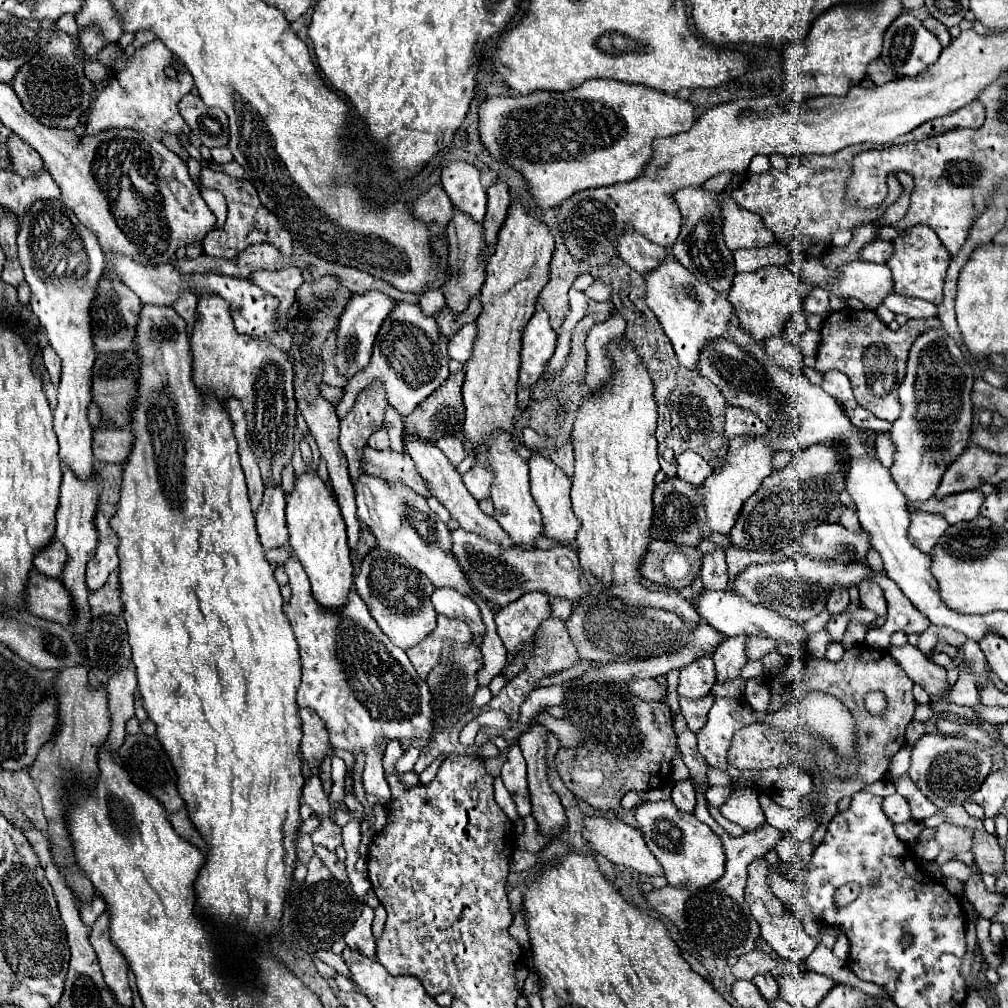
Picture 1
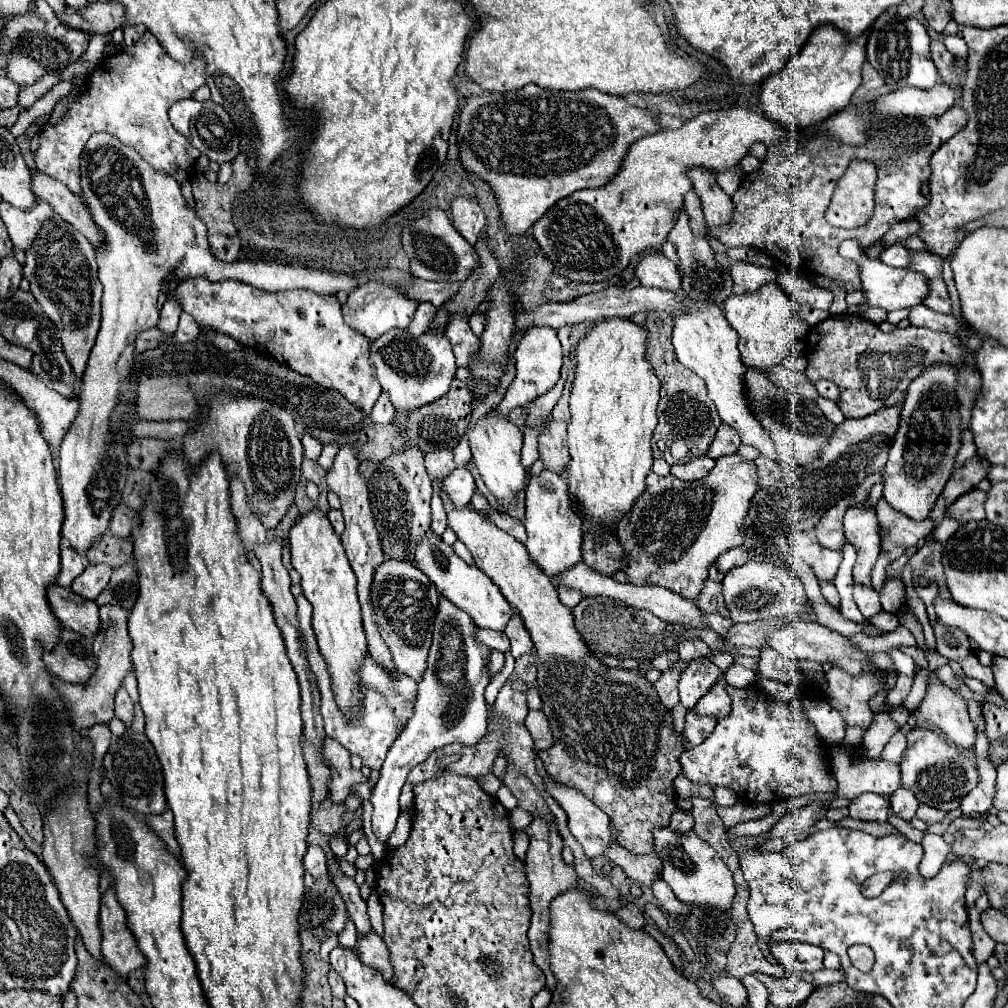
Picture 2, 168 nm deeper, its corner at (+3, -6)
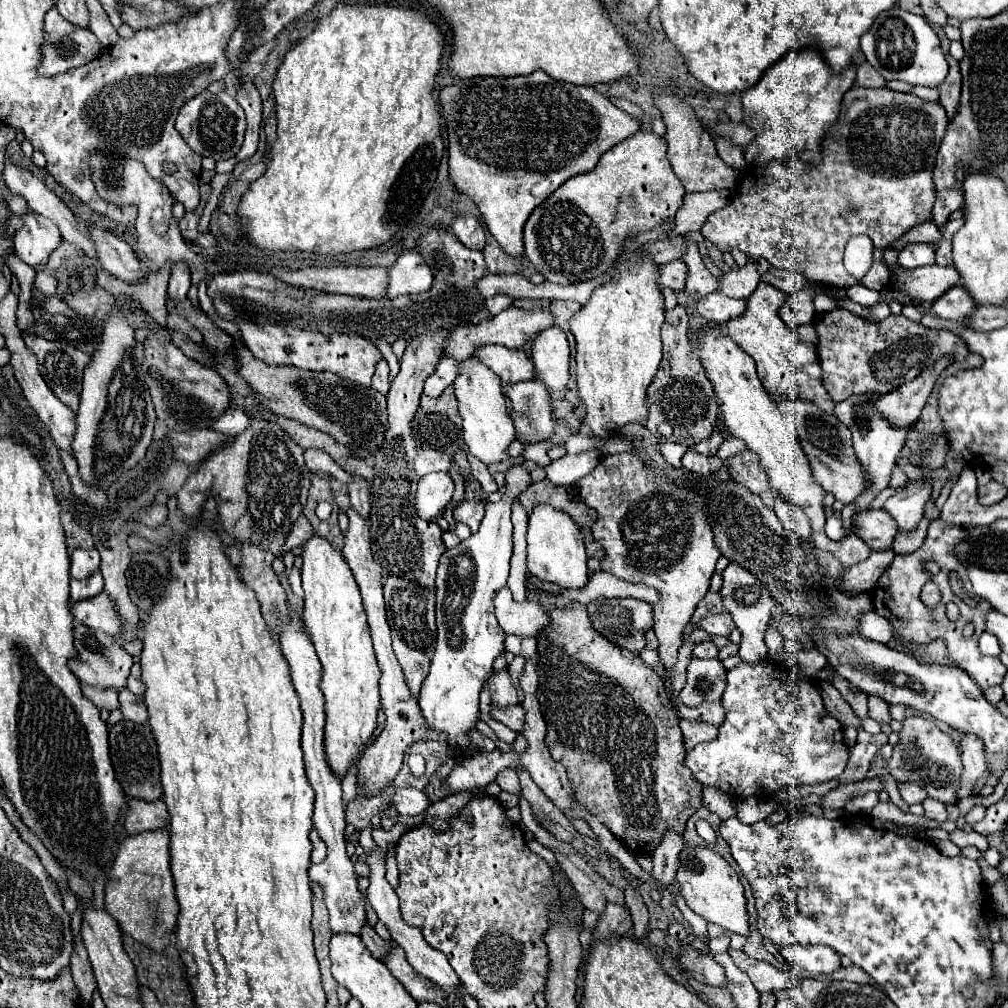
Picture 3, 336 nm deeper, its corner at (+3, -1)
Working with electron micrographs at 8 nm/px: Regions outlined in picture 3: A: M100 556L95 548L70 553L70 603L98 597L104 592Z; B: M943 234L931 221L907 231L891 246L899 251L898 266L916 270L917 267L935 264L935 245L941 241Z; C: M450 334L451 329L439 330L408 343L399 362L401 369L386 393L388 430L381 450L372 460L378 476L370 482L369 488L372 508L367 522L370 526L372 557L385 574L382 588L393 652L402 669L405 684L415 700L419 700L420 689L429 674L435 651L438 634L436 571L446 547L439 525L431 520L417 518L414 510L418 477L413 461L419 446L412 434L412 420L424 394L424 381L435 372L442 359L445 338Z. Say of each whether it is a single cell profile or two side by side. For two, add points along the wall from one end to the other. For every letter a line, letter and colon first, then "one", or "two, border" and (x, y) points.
A: two, border (99, 570), (86, 578), (70, 578)
B: two, border (934, 245), (932, 243), (913, 242), (905, 246), (900, 252)
C: two, border (385, 574), (395, 574), (398, 577), (413, 580), (425, 589), (434, 591)

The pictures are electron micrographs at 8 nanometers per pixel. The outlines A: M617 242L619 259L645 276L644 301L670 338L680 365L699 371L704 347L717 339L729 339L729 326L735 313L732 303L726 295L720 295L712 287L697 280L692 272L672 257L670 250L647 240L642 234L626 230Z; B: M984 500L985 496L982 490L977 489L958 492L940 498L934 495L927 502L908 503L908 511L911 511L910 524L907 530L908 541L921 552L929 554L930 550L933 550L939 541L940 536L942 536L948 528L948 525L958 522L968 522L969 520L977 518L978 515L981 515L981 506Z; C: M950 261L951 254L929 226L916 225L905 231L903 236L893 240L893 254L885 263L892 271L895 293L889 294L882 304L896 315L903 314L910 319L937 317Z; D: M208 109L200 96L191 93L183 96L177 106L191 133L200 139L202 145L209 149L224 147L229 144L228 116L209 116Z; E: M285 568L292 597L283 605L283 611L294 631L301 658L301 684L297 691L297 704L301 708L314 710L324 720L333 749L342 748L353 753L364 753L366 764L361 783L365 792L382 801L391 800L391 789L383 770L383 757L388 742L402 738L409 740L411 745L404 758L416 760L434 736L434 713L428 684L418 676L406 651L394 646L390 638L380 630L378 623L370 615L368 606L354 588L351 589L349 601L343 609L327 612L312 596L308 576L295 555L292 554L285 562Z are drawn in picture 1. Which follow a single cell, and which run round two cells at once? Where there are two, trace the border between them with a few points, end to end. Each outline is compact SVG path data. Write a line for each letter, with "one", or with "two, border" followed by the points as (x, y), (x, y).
A: two, border (670, 254), (657, 266), (644, 275)
B: two, border (911, 511), (922, 509), (925, 512), (939, 514), (949, 524)
C: two, border (895, 293), (920, 297), (937, 304)
D: one
E: one

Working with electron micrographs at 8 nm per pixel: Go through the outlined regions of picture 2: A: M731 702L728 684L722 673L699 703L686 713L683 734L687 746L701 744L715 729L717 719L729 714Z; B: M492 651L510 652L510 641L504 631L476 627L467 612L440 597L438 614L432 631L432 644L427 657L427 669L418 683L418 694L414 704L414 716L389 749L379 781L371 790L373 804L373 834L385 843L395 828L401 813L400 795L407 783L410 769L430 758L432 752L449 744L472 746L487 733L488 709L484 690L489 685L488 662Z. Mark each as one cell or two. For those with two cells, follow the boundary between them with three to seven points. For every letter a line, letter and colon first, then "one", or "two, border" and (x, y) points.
A: two, border (692, 710), (701, 714), (712, 715), (716, 719)
B: two, border (476, 627), (472, 632), (472, 636), (492, 650)

